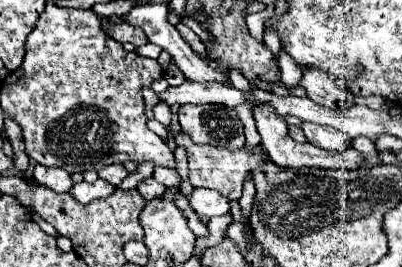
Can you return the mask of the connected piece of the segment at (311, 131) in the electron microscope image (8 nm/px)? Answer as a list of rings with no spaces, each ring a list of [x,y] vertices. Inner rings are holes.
[[[303,121],[301,129],[303,129],[307,141],[321,147],[321,149],[343,153],[351,147],[349,135],[339,131],[339,129],[333,129],[333,127],[327,127],[327,125],[315,125],[315,123],[309,123],[309,121]]]

